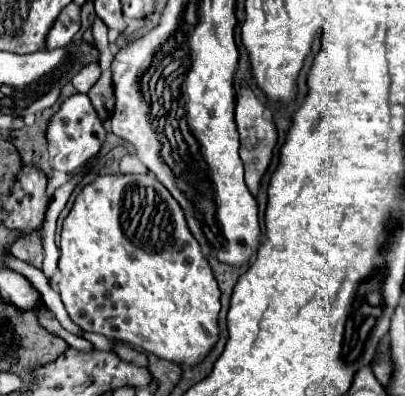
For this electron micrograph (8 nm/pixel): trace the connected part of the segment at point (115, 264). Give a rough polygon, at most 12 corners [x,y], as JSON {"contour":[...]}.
{"contour":[[154,173],[98,175],[62,225],[74,323],[182,365],[220,291]]}

